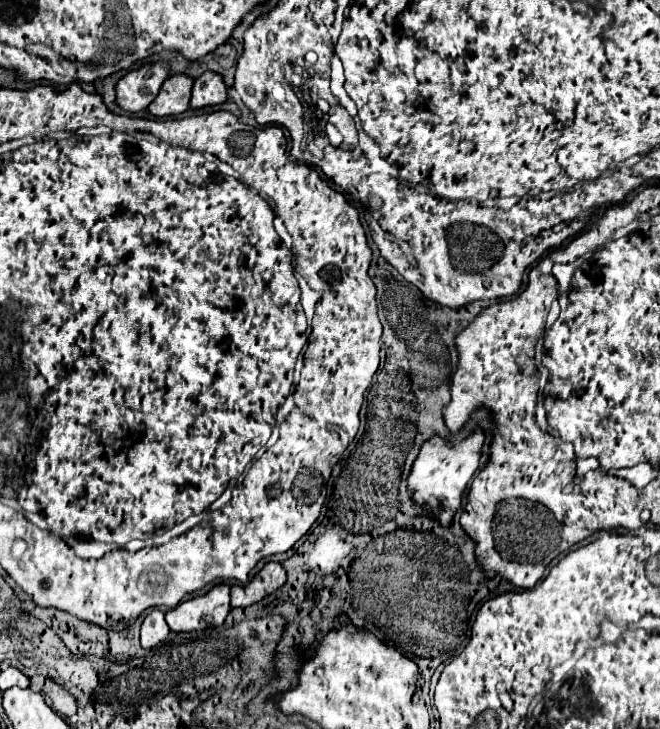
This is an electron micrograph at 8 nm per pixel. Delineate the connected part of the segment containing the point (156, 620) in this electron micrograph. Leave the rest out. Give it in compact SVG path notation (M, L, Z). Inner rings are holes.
M152 610L146 620L142 622L142 630L140 630L140 644L142 648L152 648L156 644L160 644L166 636L168 636L170 628L164 620L164 612L160 610Z

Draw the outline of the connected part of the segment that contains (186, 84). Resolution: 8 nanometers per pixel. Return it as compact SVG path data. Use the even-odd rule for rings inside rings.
M180 74L168 78L156 100L148 106L148 112L154 114L156 118L166 118L166 116L178 116L190 108L190 92L192 92L192 78Z

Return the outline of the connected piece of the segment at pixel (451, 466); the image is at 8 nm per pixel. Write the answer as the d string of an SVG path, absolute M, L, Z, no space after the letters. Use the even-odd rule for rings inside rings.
M480 430L472 432L472 436L468 436L466 440L458 442L458 444L448 444L442 438L432 438L430 442L426 442L412 466L412 472L408 476L408 488L414 494L416 502L430 502L430 506L434 510L440 510L440 524L446 528L450 526L454 512L460 506L462 494L466 490L466 484L472 480L474 472L480 468L480 450L484 446L484 434Z

